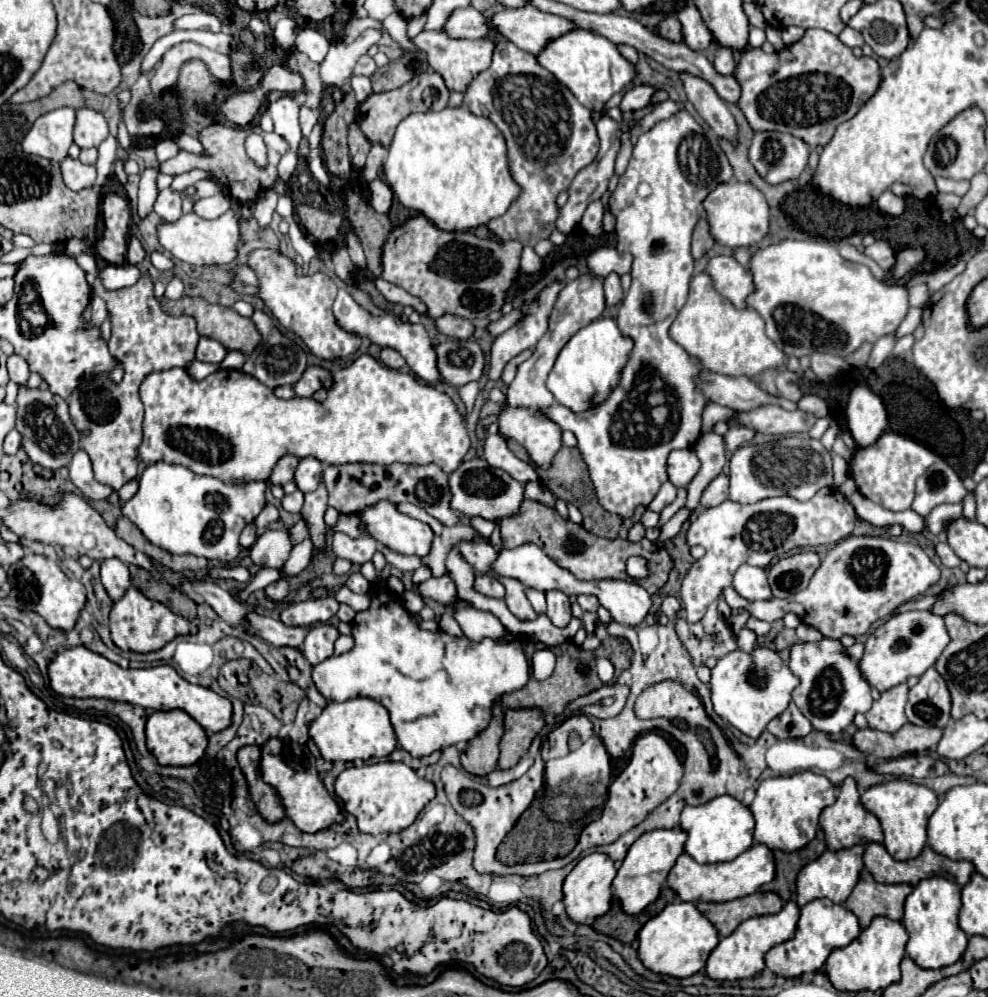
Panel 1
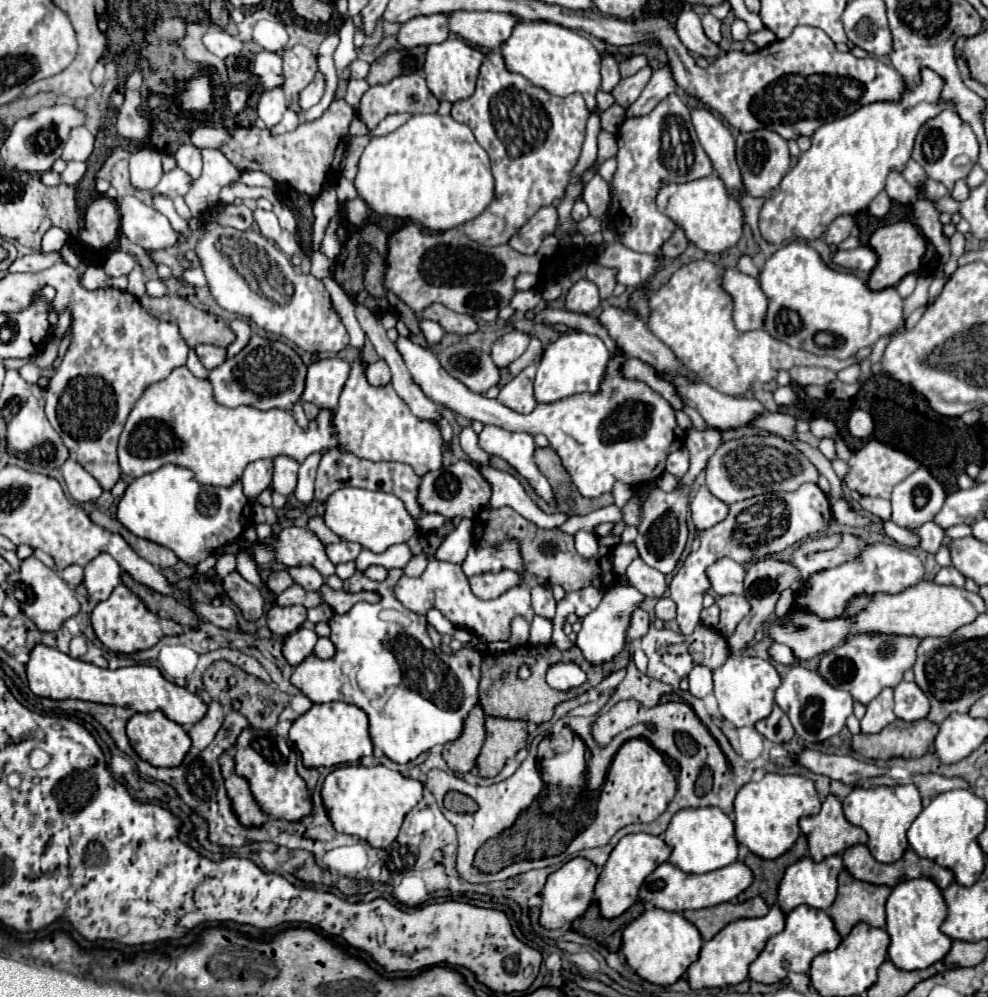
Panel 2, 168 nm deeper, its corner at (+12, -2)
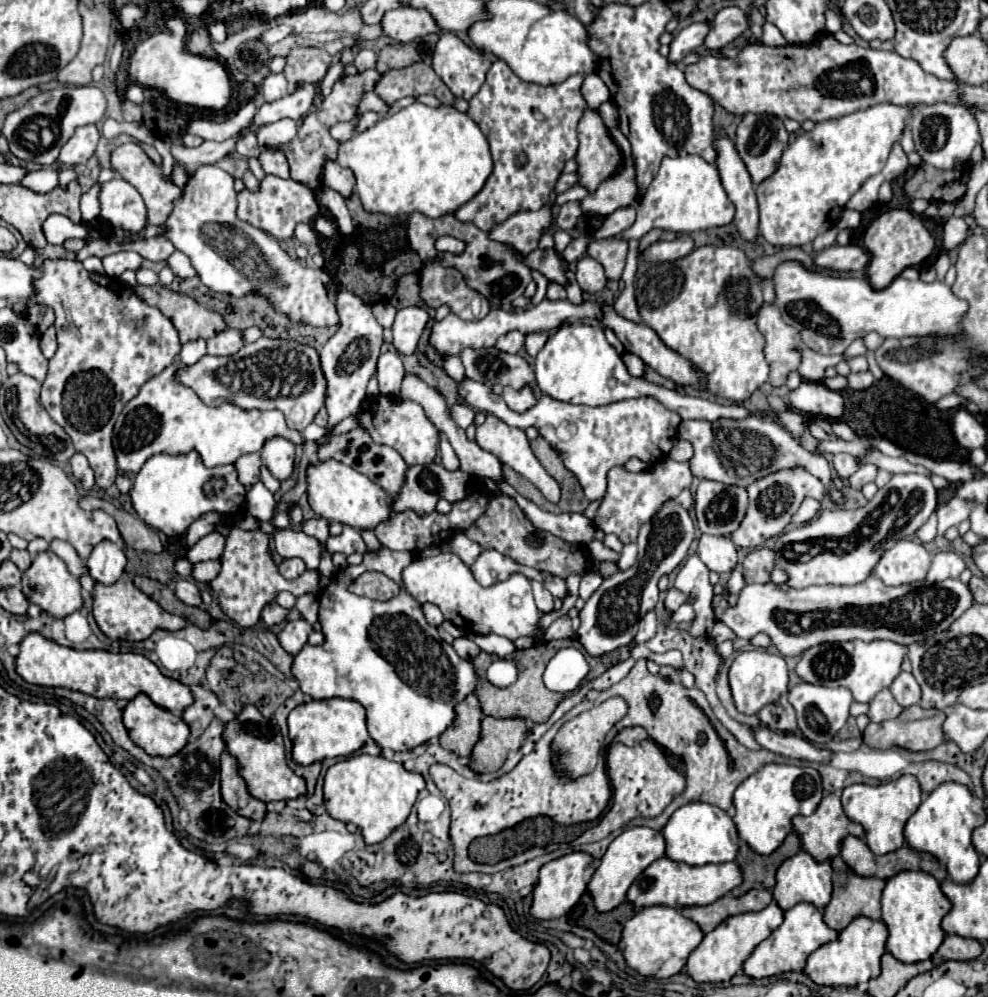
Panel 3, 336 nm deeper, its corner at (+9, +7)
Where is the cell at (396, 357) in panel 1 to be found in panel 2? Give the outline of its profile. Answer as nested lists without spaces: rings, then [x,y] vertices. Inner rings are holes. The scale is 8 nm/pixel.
[[[384,359],[376,361],[374,365],[370,365],[370,367],[368,367],[366,377],[368,377],[368,383],[372,383],[374,387],[388,385],[388,383],[390,383],[390,379],[392,379],[392,375],[390,375],[390,367],[384,363]]]

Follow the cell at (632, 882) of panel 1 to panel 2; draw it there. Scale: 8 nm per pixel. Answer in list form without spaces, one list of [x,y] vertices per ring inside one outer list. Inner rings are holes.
[[[634,833],[634,835],[626,835],[618,841],[618,845],[614,847],[608,863],[604,865],[600,879],[596,883],[596,899],[600,905],[600,913],[606,919],[614,919],[620,917],[628,907],[634,905],[634,901],[638,899],[638,889],[644,883],[644,879],[664,861],[668,861],[670,857],[670,847],[666,845],[666,841],[658,835],[650,835],[650,833]]]

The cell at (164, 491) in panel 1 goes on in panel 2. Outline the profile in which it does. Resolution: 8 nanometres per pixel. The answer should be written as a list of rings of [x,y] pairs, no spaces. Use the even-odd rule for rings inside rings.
[[[164,465],[128,485],[118,503],[118,521],[130,533],[172,549],[180,561],[198,565],[214,549],[242,537],[246,527],[252,523],[252,503],[242,493],[240,481],[232,487],[208,487],[198,483],[188,469]]]

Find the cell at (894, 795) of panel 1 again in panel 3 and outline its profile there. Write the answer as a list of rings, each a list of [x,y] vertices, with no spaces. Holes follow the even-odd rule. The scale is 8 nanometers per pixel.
[[[901,776],[893,782],[883,782],[877,786],[853,784],[843,790],[841,804],[847,818],[853,822],[859,822],[865,828],[865,842],[869,850],[873,854],[889,854],[899,850],[899,846],[905,844],[903,828],[909,816],[921,804],[921,790],[919,790],[919,782],[915,782],[915,778],[911,776]]]

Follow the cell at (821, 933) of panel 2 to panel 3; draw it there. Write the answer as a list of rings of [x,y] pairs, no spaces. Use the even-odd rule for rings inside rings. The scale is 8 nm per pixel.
[[[801,902],[785,912],[783,924],[779,928],[775,928],[771,932],[771,936],[767,940],[763,940],[753,950],[753,954],[743,962],[743,972],[749,978],[769,978],[769,976],[783,974],[783,972],[799,972],[805,968],[807,956],[811,952],[815,952],[819,946],[823,946],[827,942],[833,942],[837,936],[839,934],[823,922],[821,910],[815,910],[815,906]]]

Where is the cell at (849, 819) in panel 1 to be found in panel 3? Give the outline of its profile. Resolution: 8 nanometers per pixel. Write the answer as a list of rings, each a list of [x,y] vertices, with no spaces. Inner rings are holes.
[[[827,794],[811,816],[795,816],[793,830],[801,838],[801,848],[817,862],[827,862],[837,856],[847,834],[857,838],[865,834],[863,826],[845,816],[841,800],[835,794]]]

